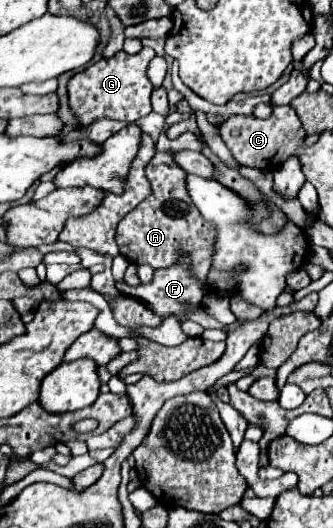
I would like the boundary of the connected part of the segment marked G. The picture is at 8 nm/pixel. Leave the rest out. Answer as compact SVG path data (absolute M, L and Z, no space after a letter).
M144 47L138 55L128 55L120 51L112 59L100 59L98 63L76 73L68 83L70 107L78 117L78 127L88 127L100 117L110 117L118 121L136 121L152 111L150 93L152 83L146 75L146 67L156 53Z

